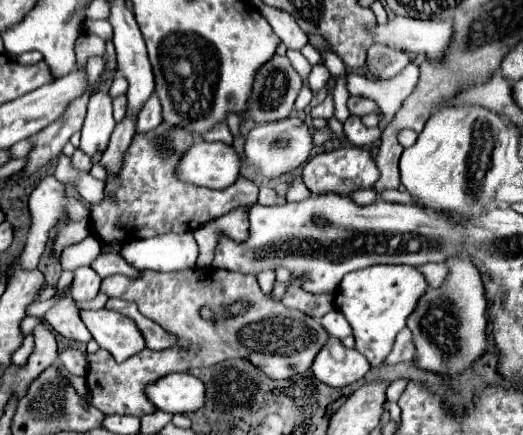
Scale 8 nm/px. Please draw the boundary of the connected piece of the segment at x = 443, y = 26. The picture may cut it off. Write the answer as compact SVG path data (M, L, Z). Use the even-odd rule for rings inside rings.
M392 16L386 24L374 24L368 28L374 42L388 44L390 48L400 48L406 52L426 52L430 58L444 56L452 24L448 20L416 20L406 16Z

